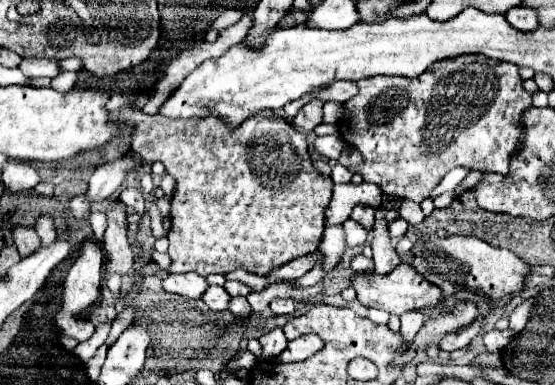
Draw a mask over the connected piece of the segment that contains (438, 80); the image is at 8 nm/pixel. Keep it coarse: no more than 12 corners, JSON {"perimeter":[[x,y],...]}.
{"perimeter":[[485,55],[361,79],[339,131],[383,193],[509,173],[531,107]]}

